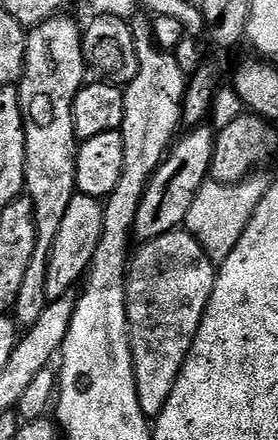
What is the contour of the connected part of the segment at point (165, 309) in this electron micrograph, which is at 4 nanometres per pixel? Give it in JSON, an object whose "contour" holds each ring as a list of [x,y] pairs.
{"contour":[[[184,231],[168,233],[154,241],[146,241],[140,248],[138,253],[136,250],[127,270],[125,287],[125,302],[129,312],[129,346],[133,352],[133,370],[137,380],[139,403],[146,417],[156,419],[163,407],[167,407],[167,399],[171,399],[175,379],[191,351],[191,343],[195,343],[195,335],[203,323],[205,308],[215,287],[217,269],[215,262],[205,254],[201,244]]]}

